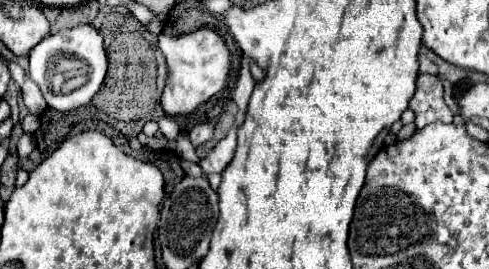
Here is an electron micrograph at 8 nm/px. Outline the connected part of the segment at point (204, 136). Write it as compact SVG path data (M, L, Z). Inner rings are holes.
M211 122L197 124L197 126L193 126L191 132L189 132L189 140L191 140L191 144L193 144L195 148L197 148L199 144L207 142L211 136L213 136L213 124L211 124Z

